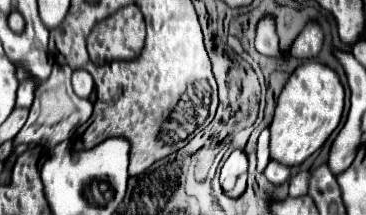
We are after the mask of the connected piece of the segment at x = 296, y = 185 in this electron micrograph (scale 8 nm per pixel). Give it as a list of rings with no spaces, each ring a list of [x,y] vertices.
[[[301,171],[289,181],[288,193],[291,197],[299,197],[308,193],[310,171]]]

